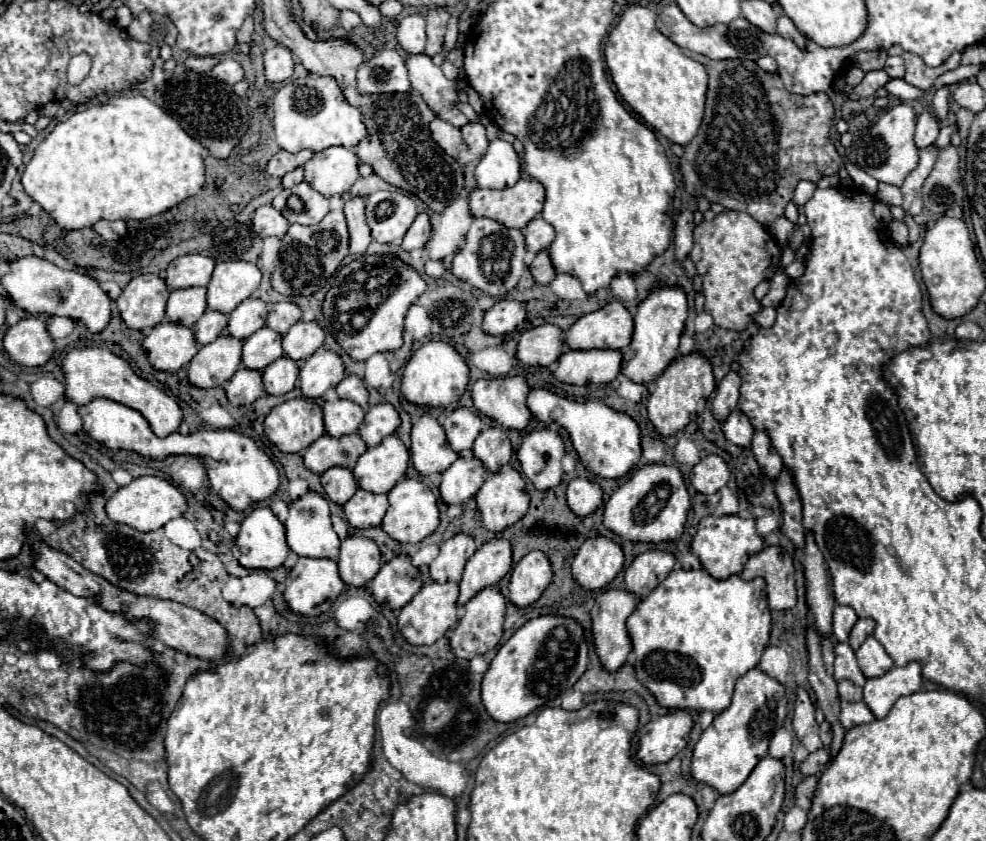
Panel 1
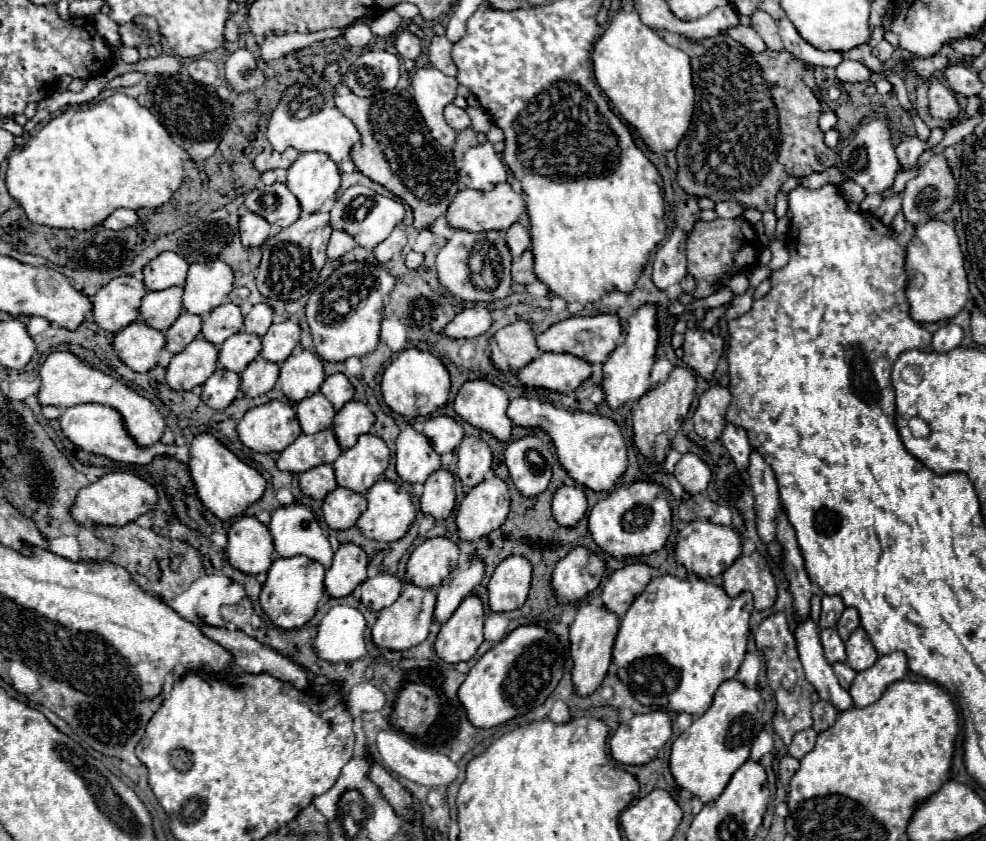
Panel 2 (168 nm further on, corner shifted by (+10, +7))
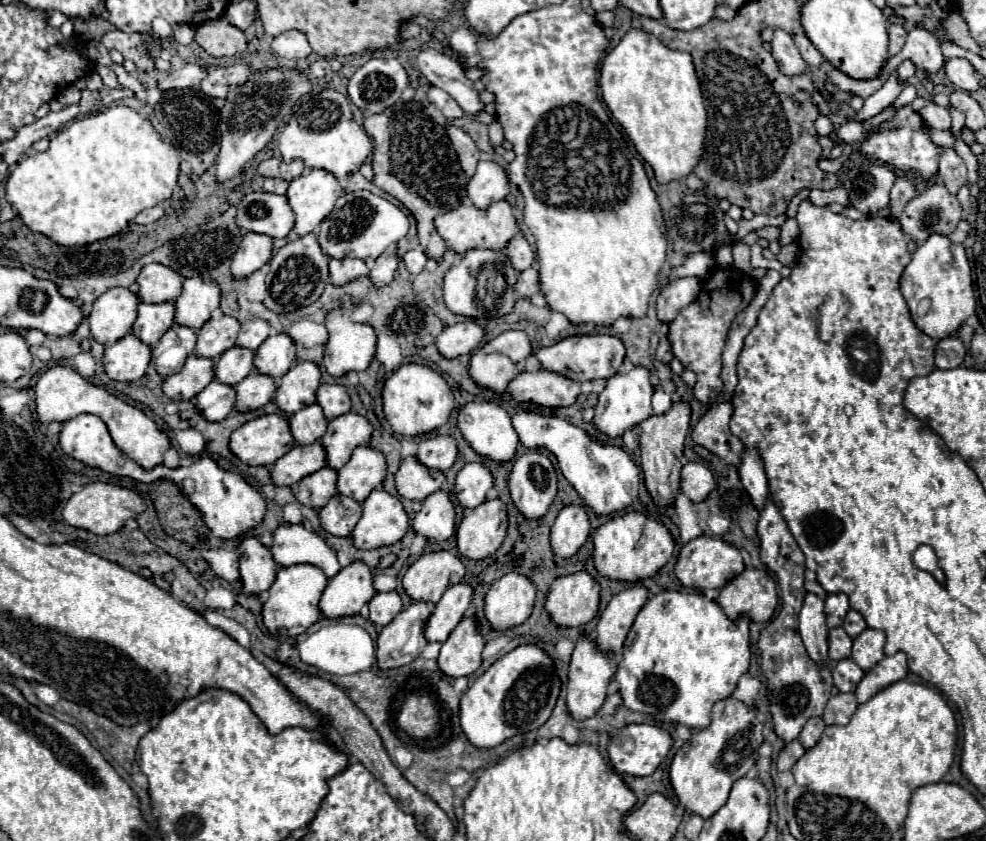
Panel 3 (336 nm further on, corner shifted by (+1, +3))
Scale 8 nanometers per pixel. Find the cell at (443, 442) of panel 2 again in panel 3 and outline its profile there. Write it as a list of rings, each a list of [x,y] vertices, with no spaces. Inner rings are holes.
[[[435,436],[419,442],[417,460],[429,470],[449,470],[457,458],[457,444],[451,436]]]

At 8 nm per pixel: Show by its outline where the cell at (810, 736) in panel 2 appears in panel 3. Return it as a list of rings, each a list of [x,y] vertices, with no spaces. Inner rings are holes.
[[[813,716],[813,718],[809,718],[807,724],[803,726],[803,730],[801,730],[801,734],[799,734],[799,742],[801,742],[805,748],[815,746],[823,730],[825,730],[825,722],[823,722],[823,718]]]

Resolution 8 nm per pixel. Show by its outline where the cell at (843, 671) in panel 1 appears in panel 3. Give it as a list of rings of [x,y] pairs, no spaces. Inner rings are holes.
[[[831,628],[827,638],[829,638],[829,658],[833,662],[851,656],[851,638],[843,628]]]

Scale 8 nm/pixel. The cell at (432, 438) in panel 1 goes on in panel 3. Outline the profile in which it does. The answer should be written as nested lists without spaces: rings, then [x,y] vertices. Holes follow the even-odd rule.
[[[415,456],[405,458],[395,474],[395,488],[405,500],[425,500],[429,494],[437,492],[443,482],[443,472],[429,470],[427,466],[419,464]]]

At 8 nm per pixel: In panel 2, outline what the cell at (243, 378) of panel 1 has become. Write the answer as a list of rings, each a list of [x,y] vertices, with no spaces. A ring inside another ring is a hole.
[[[218,368],[206,380],[202,388],[202,400],[214,410],[224,410],[234,402],[234,398],[238,396],[238,390],[240,390],[240,374]]]

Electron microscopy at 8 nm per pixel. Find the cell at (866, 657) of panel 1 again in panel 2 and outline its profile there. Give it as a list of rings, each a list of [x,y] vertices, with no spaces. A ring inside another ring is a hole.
[[[856,628],[852,636],[846,640],[846,654],[848,654],[848,666],[856,672],[866,670],[878,658],[872,642],[868,640],[868,634],[862,628]]]

